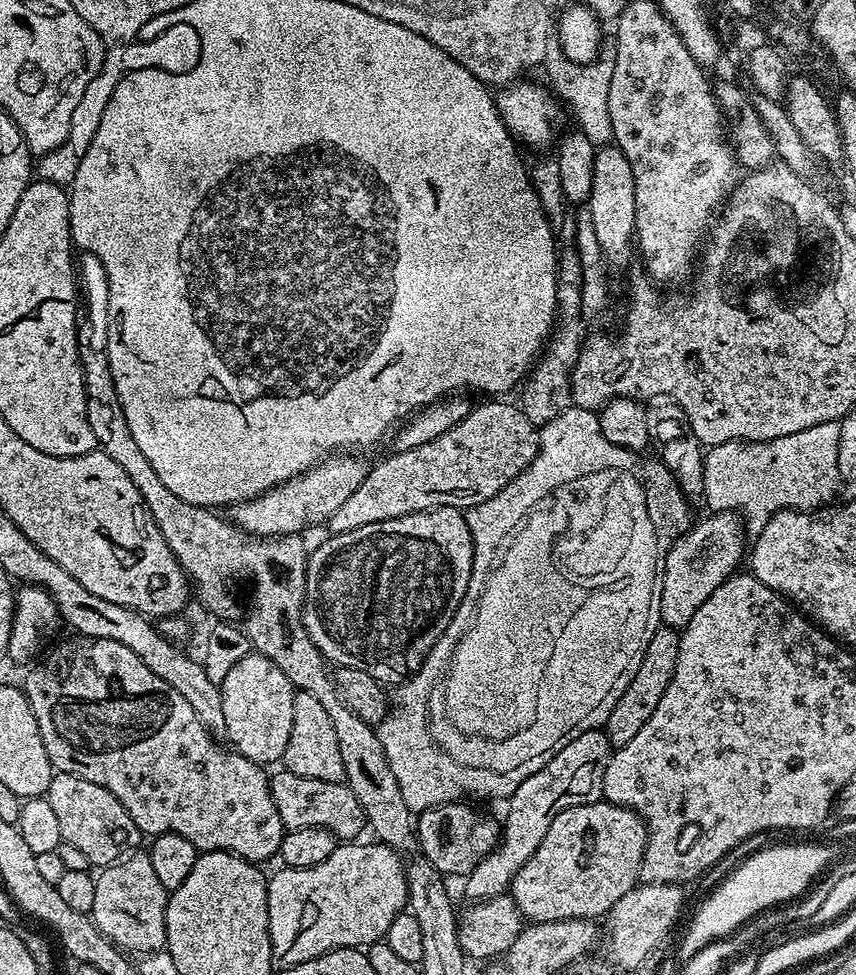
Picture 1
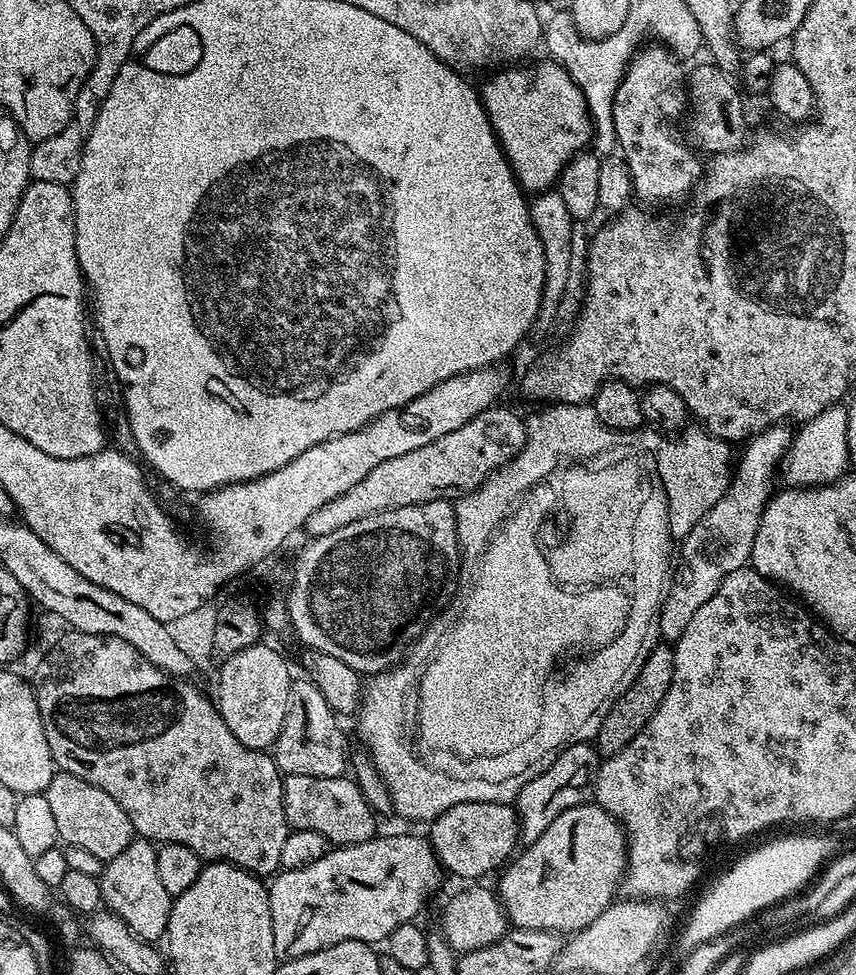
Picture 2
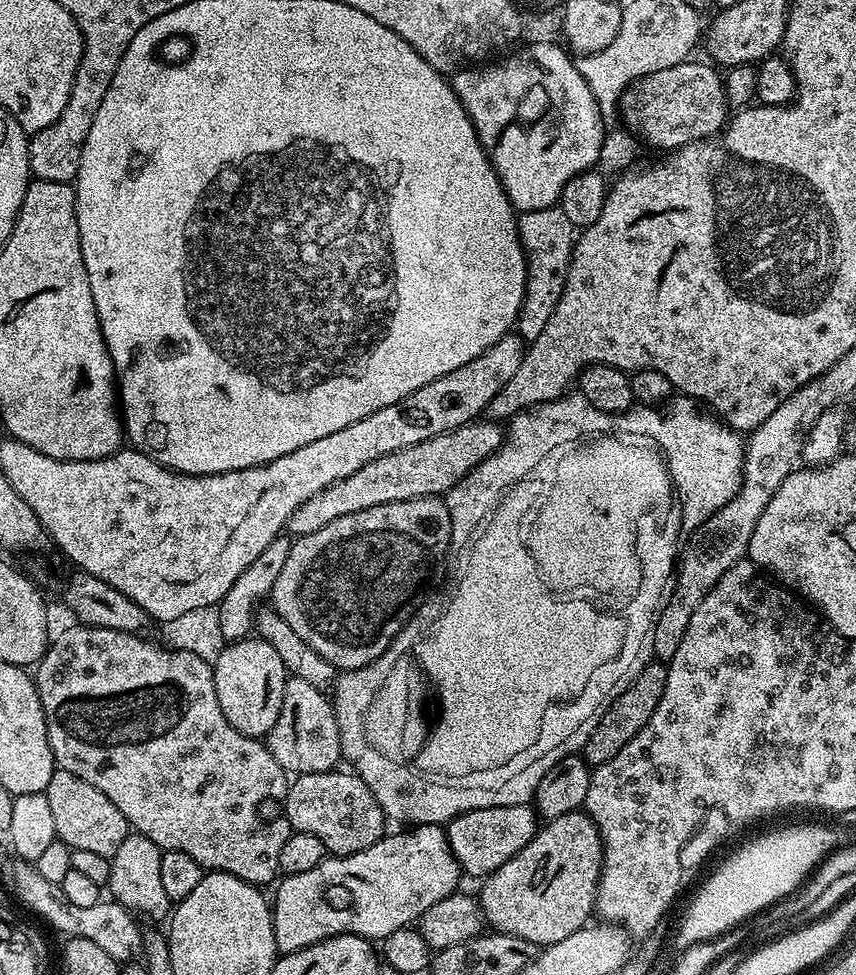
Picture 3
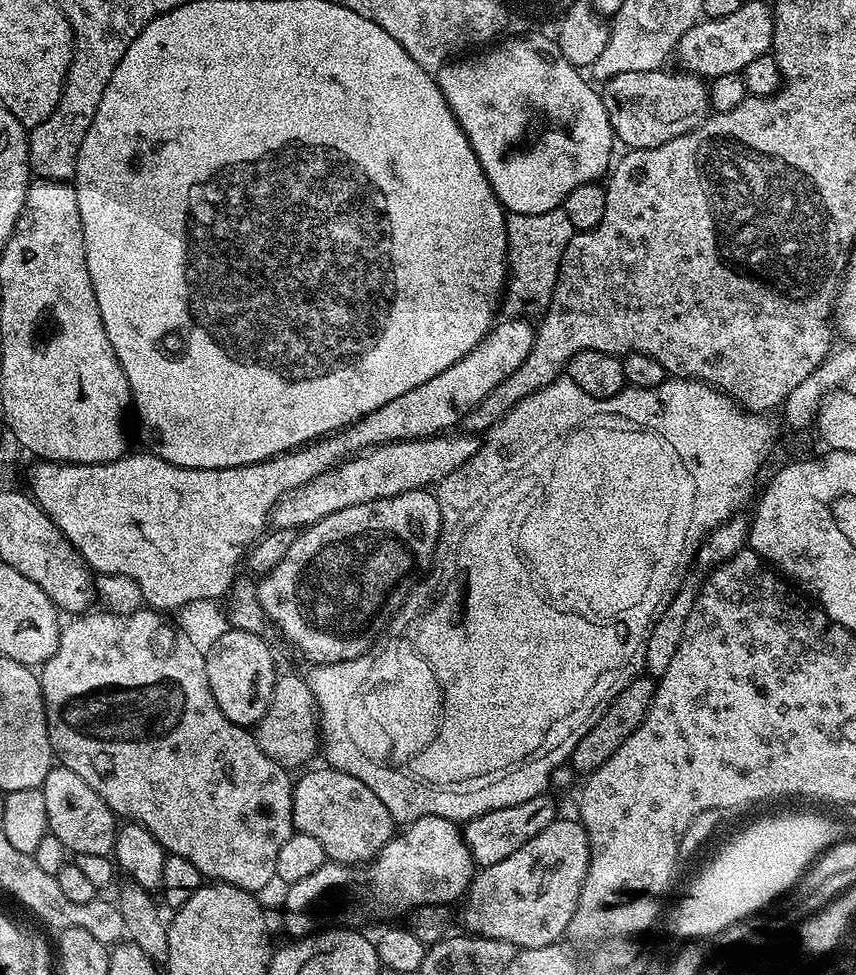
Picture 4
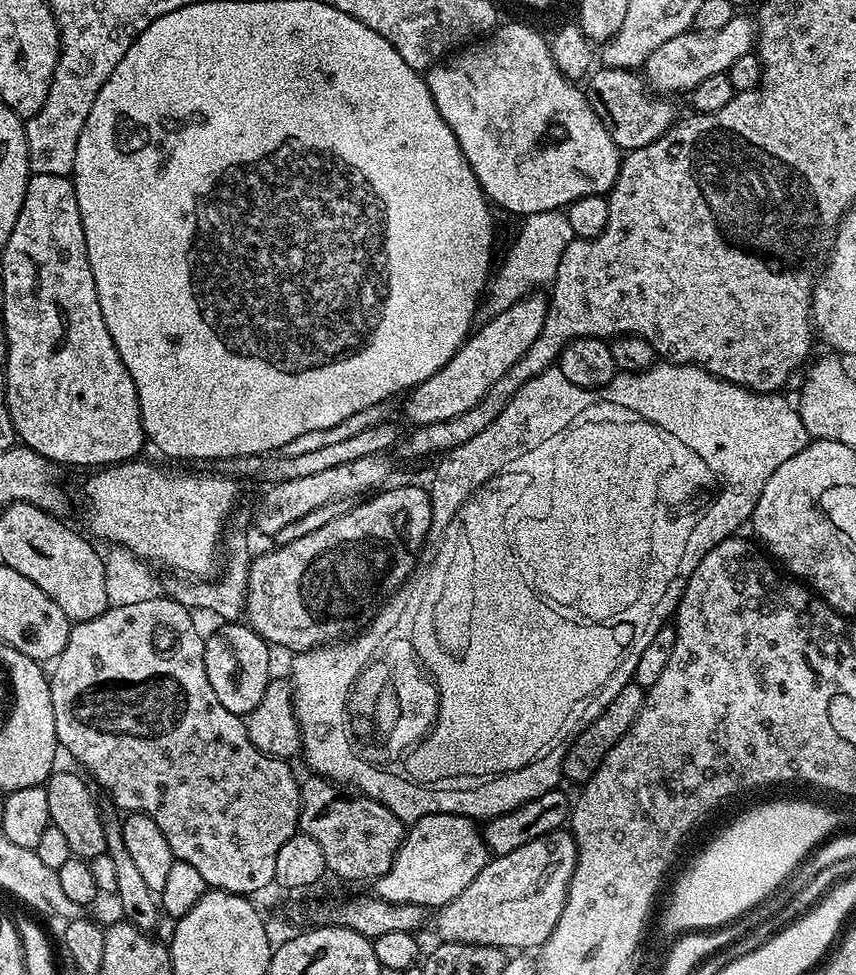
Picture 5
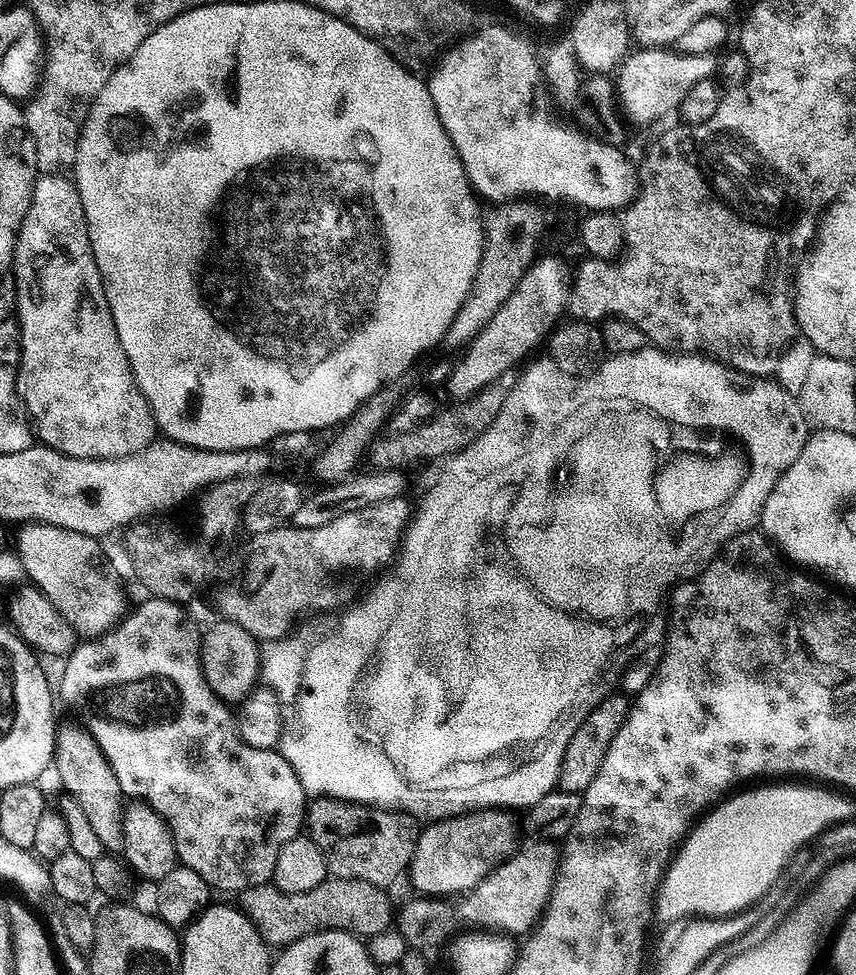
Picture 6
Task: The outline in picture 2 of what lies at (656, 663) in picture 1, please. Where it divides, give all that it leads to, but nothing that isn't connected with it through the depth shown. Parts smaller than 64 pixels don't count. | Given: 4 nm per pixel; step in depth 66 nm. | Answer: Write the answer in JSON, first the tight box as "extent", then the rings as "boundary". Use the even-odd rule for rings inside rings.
{"extent":[594,644,674,757],"boundary":[[[658,644],[658,647],[655,645],[645,658],[643,668],[636,676],[635,682],[612,703],[611,709],[603,716],[602,724],[594,732],[596,735],[594,746],[601,757],[613,756],[624,749],[653,717],[670,688],[670,682],[673,681],[673,654],[674,650],[669,645]]]}

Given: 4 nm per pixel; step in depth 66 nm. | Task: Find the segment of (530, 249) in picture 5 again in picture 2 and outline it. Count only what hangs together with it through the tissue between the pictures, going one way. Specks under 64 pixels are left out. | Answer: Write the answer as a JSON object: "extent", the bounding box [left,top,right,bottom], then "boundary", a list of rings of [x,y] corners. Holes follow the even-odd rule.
{"extent":[529,189,576,338],"boundary":[[[545,189],[537,193],[529,205],[531,222],[542,242],[544,260],[544,284],[542,302],[533,324],[533,337],[542,338],[556,320],[560,302],[566,292],[572,268],[572,248],[574,246],[574,227],[576,222],[568,213],[562,196],[555,189]]]}

